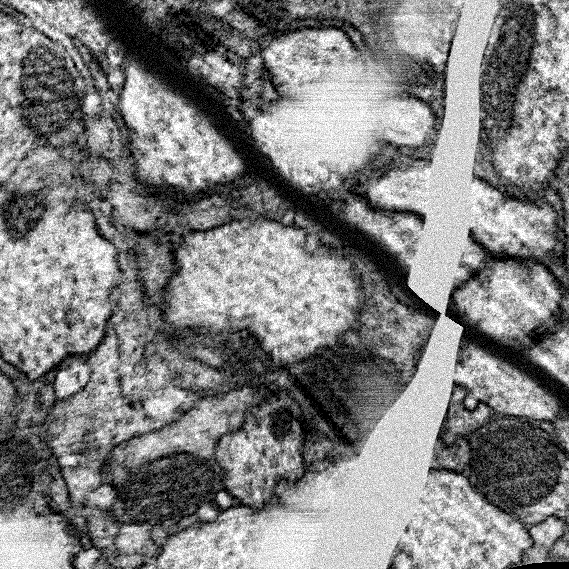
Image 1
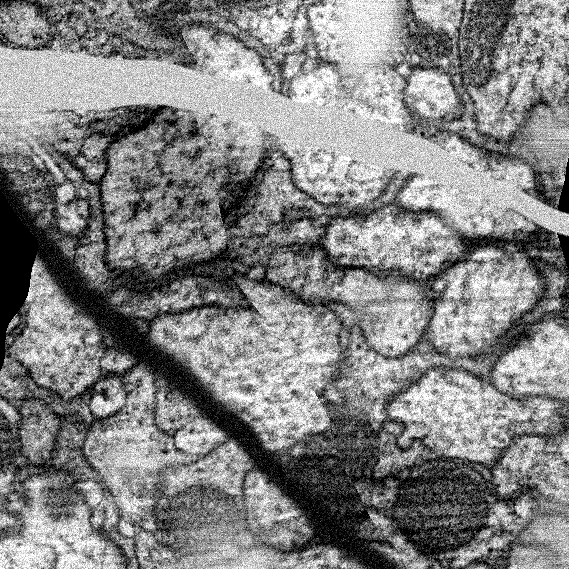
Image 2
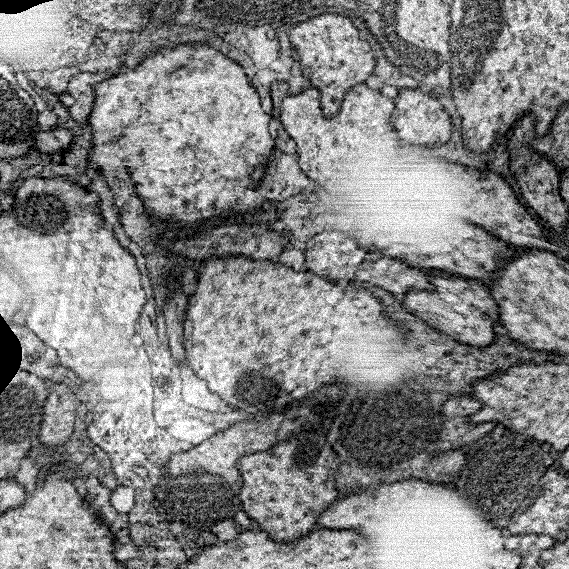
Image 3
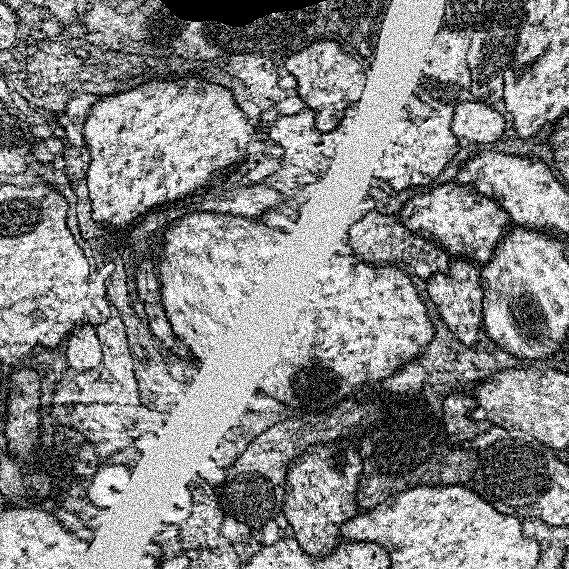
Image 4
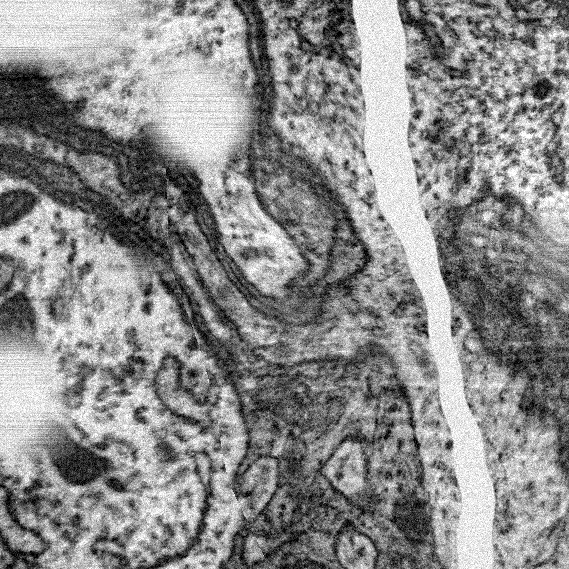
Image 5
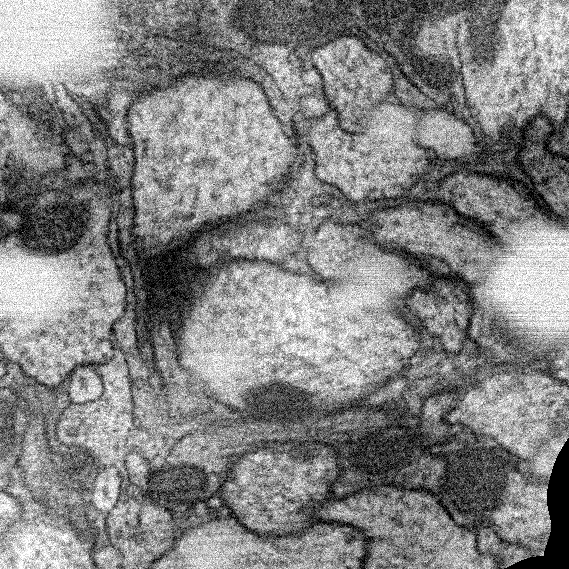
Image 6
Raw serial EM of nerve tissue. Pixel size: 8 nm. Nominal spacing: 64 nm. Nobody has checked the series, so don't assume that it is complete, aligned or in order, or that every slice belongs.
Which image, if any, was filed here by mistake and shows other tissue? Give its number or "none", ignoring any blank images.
5

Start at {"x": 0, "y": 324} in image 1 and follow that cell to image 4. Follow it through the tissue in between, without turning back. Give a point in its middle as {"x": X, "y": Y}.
{"x": 32, "y": 276}

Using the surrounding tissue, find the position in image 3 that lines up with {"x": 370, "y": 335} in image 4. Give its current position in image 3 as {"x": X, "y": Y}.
{"x": 328, "y": 346}

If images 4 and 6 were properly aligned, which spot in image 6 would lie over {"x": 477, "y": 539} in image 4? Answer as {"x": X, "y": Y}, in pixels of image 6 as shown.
{"x": 438, "y": 548}

